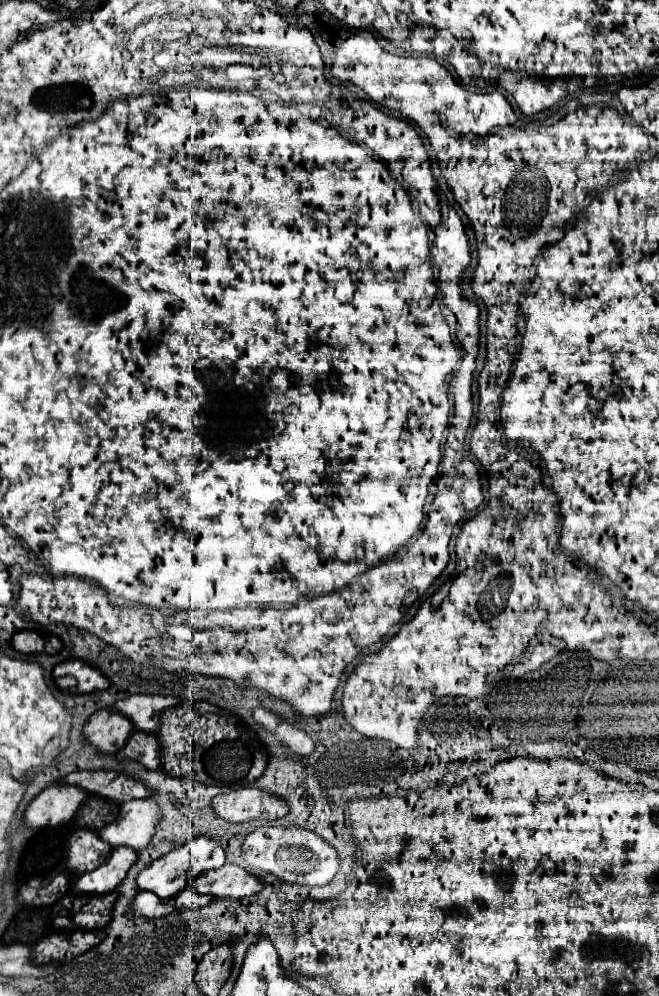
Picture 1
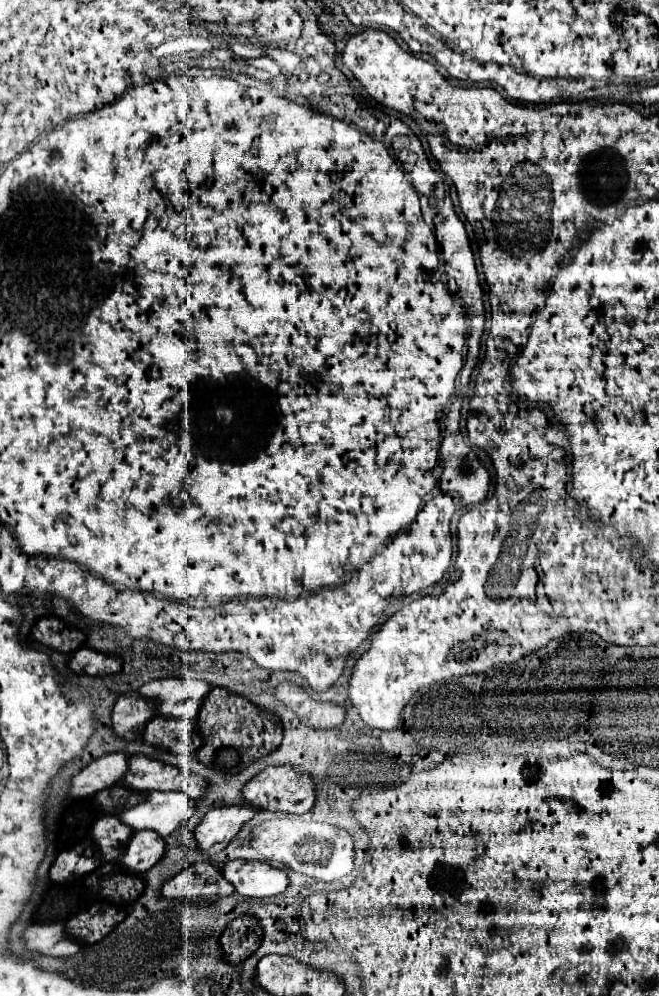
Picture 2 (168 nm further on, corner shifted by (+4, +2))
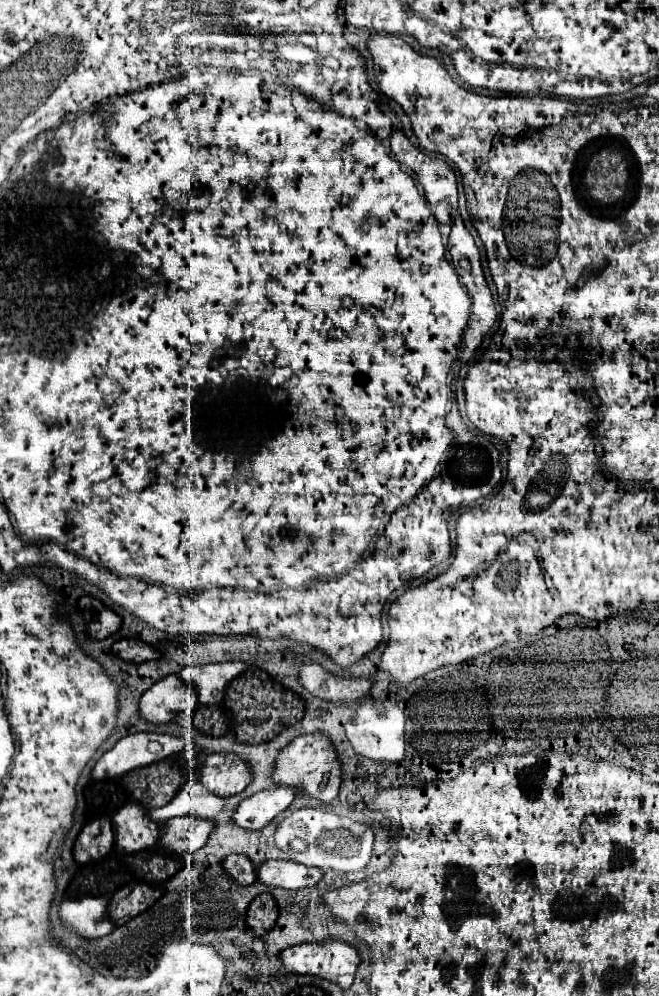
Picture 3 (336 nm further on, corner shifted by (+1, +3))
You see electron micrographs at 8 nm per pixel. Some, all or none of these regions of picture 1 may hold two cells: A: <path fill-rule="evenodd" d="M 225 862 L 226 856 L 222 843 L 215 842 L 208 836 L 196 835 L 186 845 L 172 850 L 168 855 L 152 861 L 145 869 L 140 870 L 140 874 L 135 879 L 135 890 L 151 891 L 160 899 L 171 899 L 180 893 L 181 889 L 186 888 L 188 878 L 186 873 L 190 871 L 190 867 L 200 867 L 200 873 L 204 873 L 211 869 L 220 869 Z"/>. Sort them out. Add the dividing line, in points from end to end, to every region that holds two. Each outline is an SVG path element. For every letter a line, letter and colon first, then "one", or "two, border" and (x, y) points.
A: one

